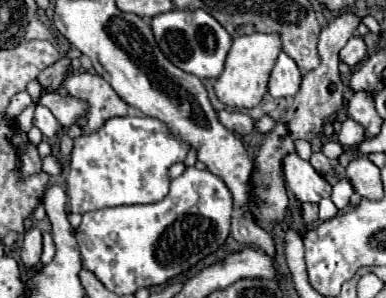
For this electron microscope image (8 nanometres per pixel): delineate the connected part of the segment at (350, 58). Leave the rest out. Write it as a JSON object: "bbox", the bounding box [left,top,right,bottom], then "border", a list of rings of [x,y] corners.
{"bbox":[341,36,367,66],"border":[[[351,36],[341,50],[341,60],[349,66],[357,66],[367,56],[367,44],[361,36]]]}

